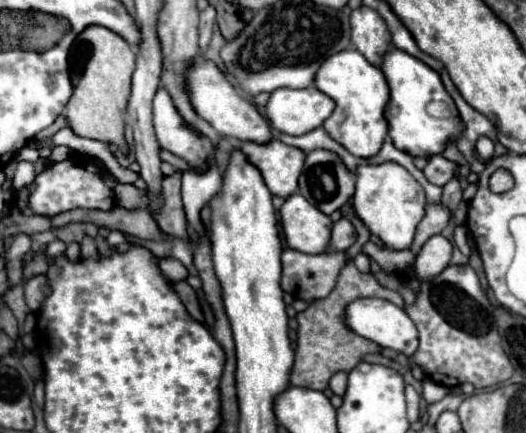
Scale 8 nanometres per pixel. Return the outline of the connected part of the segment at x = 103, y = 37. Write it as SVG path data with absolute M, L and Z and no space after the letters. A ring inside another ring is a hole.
M90 25L74 41L70 49L70 79L74 93L66 105L66 119L76 135L114 143L128 153L124 141L124 113L130 97L130 77L134 73L134 51L114 31Z

